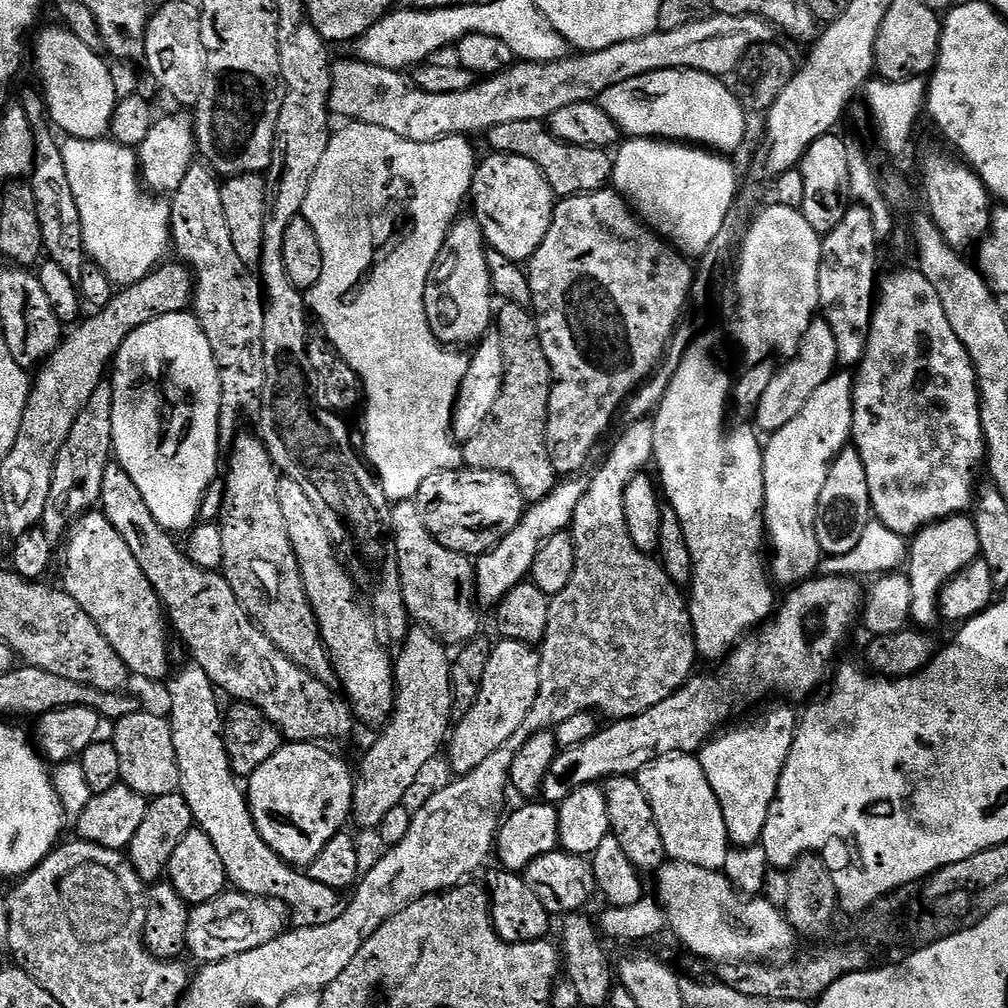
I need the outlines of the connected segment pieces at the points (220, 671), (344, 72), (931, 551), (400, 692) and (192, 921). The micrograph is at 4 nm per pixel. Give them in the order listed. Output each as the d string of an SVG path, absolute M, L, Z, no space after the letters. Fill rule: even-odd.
M115 460L108 462L106 470L103 471L102 480L102 498L100 499L100 508L104 516L111 525L114 526L116 530L122 535L122 538L126 541L126 546L130 548L131 554L138 561L138 566L141 566L142 572L146 575L147 581L154 586L154 590L158 593L160 598L160 603L164 605L165 611L168 613L168 620L171 627L176 630L179 636L182 638L183 642L186 643L187 648L190 650L192 656L191 659L193 663L198 664L204 672L206 672L207 677L210 678L213 685L217 689L228 695L232 696L231 699L238 701L239 703L244 703L248 705L254 705L258 707L266 715L266 718L270 722L274 723L276 729L279 730L281 737L284 737L287 741L293 743L313 743L313 742L328 742L324 740L340 740L342 738L348 737L354 726L356 727L356 722L354 719L354 713L351 709L351 705L345 699L342 699L338 694L337 696L330 690L331 685L318 679L316 676L311 675L308 671L302 670L294 661L283 654L282 651L278 650L274 646L274 642L271 642L270 638L267 638L264 631L249 618L248 612L240 603L237 602L237 596L234 594L233 590L230 588L230 584L226 582L223 573L219 571L212 571L202 569L201 567L194 564L189 557L186 555L185 551L180 546L177 546L175 540L177 540L171 533L165 531L165 529L158 525L157 520L154 518L153 514L150 513L150 508L145 502L142 494L139 493L138 486L135 485L134 480L126 474L125 470L119 463Z
M710 14L705 20L690 22L690 26L682 26L678 30L657 30L642 38L630 38L630 42L618 42L597 52L572 54L568 59L558 62L516 62L497 76L481 79L466 90L450 94L426 94L416 87L403 71L395 68L374 66L359 58L337 59L332 66L332 92L328 95L328 106L333 117L345 116L343 119L348 122L382 126L382 130L391 130L393 134L398 134L398 138L406 138L419 144L440 140L443 136L471 137L472 132L484 134L488 129L500 126L502 122L547 121L548 117L554 114L554 110L562 110L562 106L587 100L599 101L602 93L610 90L610 86L618 86L618 82L630 82L630 78L642 78L642 74L654 74L658 70L685 68L728 78L731 72L733 75L739 69L742 58L755 44L773 43L777 36L777 29L761 16Z
M968 514L936 520L911 537L906 575L914 590L911 618L913 625L924 630L932 630L935 629L936 623L941 623L940 593L950 582L950 578L954 578L967 564L974 562L980 555L978 530L973 517Z
M412 626L408 629L408 635L404 637L402 641L402 647L404 649L400 652L400 657L397 655L394 660L394 675L396 677L396 702L392 710L390 719L383 725L380 737L373 742L368 748L368 753L360 760L360 768L358 764L358 771L354 776L354 787L352 790L352 815L353 821L357 820L364 828L370 828L370 830L376 830L379 825L386 818L386 814L394 810L395 807L403 805L408 796L408 791L416 784L416 779L424 772L424 767L435 758L436 755L441 755L442 749L445 747L446 741L450 736L450 729L454 724L454 717L452 715L452 679L450 678L450 670L452 669L452 662L450 659L449 649L446 647L444 641L438 639L433 632L429 632L427 628L423 626Z
M225 890L215 896L210 902L195 905L188 914L188 947L189 953L200 959L204 964L217 964L220 960L234 958L238 954L246 954L246 950L254 950L258 946L266 946L274 938L278 938L286 930L284 919L289 919L290 913L280 900L267 900L261 896L248 896L244 892Z

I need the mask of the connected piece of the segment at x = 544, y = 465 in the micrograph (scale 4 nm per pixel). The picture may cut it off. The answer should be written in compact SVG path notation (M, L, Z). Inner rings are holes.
M517 304L499 305L494 316L495 331L500 333L506 350L506 372L498 402L482 422L474 438L463 441L465 465L469 468L504 472L522 490L525 501L535 502L551 494L558 483L558 473L550 462L546 446L546 422L552 389L552 367L542 350L535 315Z

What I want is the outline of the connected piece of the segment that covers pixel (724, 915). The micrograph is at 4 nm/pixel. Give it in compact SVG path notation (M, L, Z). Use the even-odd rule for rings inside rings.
M669 859L655 873L655 899L664 909L667 927L693 952L706 960L715 962L731 962L733 960L771 961L779 952L788 952L798 943L796 931L788 921L787 915L779 907L776 908L765 898L749 898L740 895L732 883L724 876L723 871L706 870L702 866L694 866L690 862Z

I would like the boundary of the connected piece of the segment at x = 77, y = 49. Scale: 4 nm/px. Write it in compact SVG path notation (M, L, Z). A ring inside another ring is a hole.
M42 28L31 37L30 56L36 59L39 87L47 104L47 119L57 129L60 127L65 137L74 140L105 139L117 104L109 61L97 49L81 42L68 28Z

